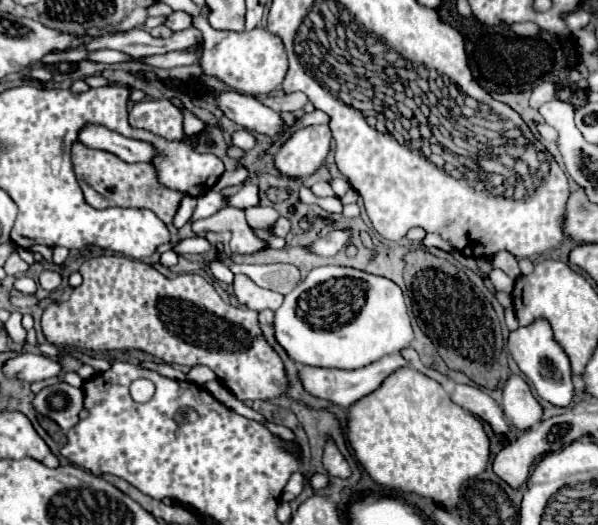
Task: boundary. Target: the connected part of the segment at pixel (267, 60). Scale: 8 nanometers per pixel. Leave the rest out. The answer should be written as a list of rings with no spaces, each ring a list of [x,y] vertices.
[[[193,17],[193,26],[203,34],[203,72],[215,76],[229,84],[235,90],[241,90],[251,96],[269,94],[280,89],[283,78],[287,74],[287,54],[285,46],[279,36],[271,34],[265,28],[253,28],[251,32],[229,32],[229,30],[215,30],[205,17]]]

